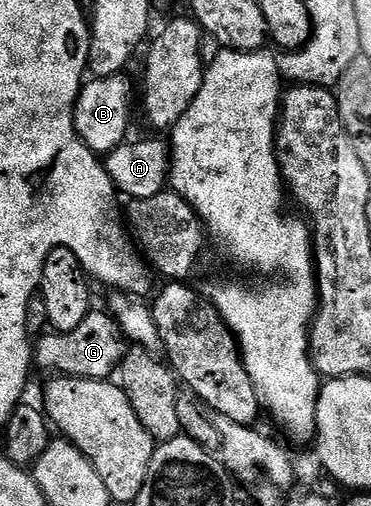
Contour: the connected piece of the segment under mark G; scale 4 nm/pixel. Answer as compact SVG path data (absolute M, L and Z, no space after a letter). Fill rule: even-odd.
M93 309L86 321L78 325L78 329L47 333L34 343L34 363L37 368L60 375L72 375L75 379L102 379L113 378L120 370L124 356L130 350L126 336L120 329L120 324L107 310Z

